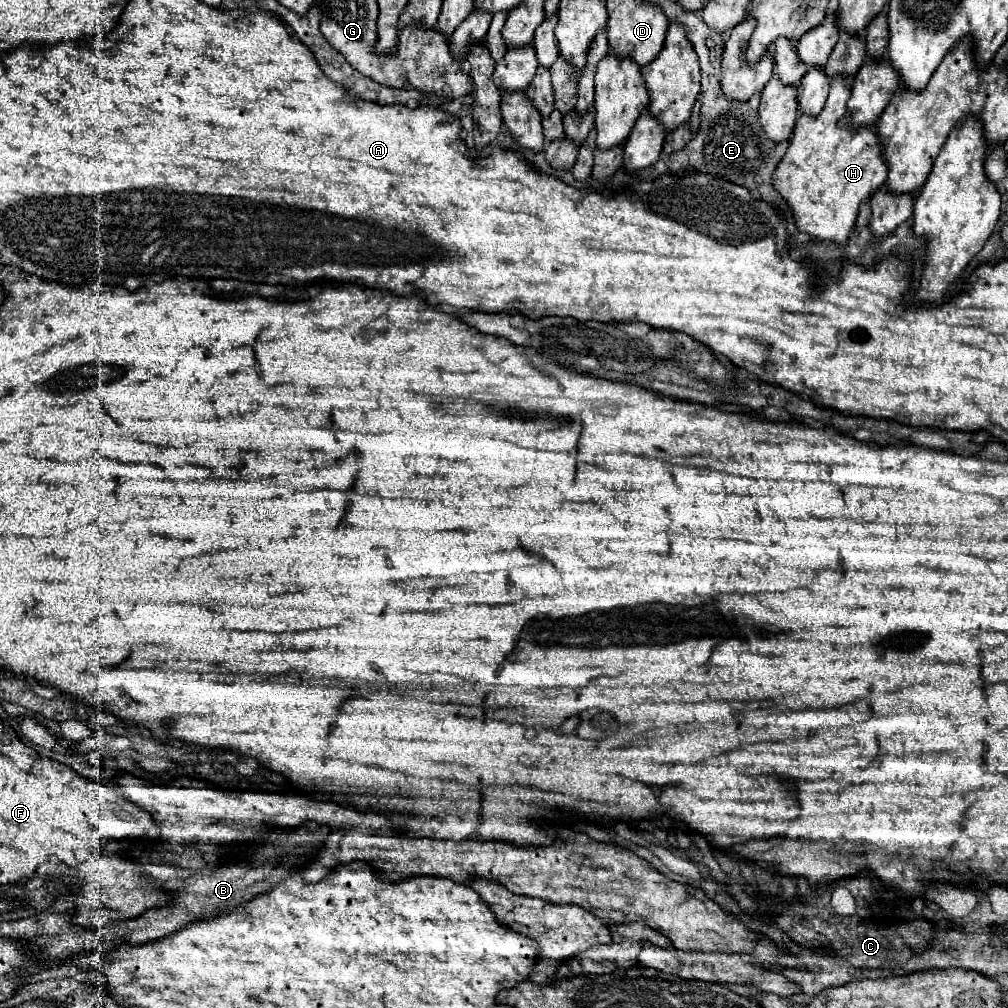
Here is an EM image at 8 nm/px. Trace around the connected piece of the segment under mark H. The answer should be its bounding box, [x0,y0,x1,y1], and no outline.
[772,80,888,246]

